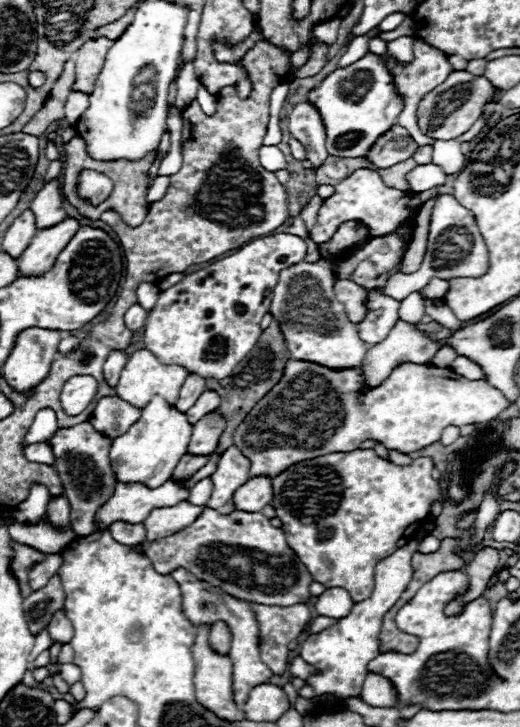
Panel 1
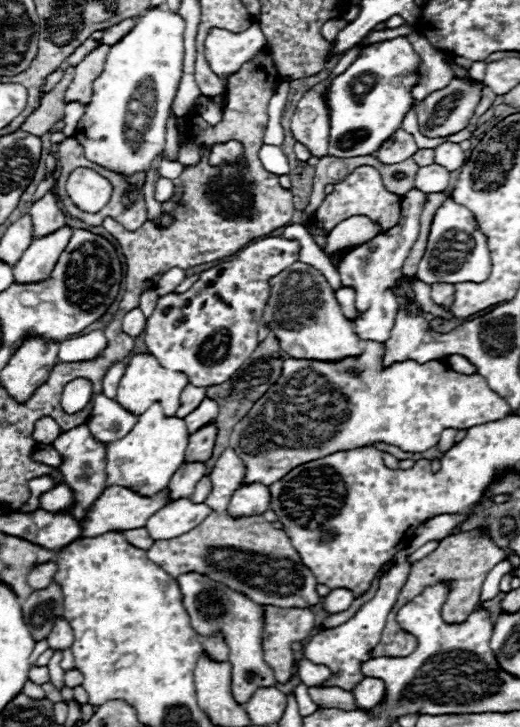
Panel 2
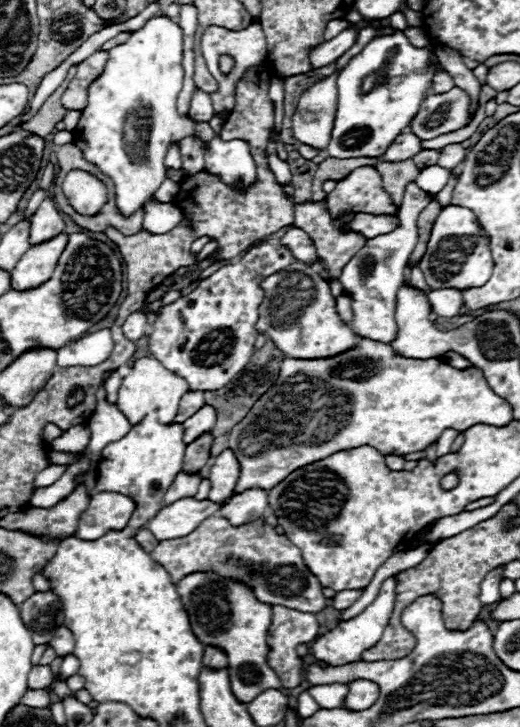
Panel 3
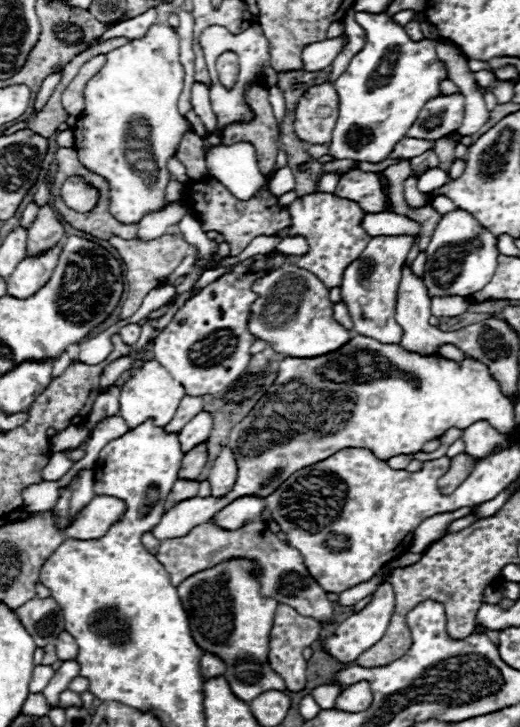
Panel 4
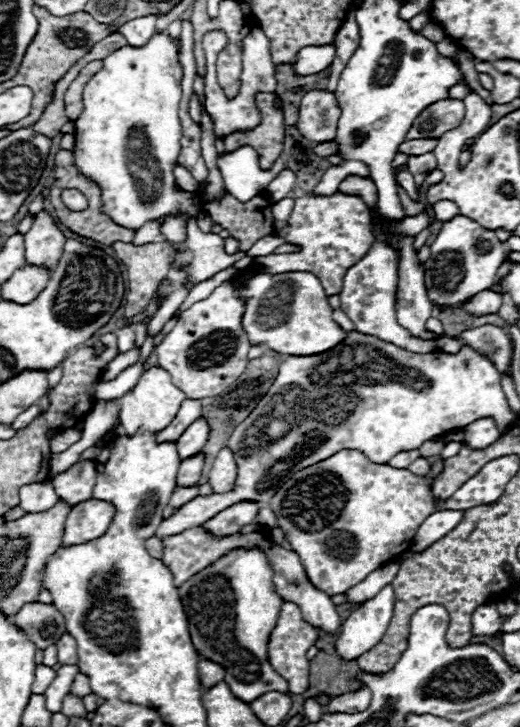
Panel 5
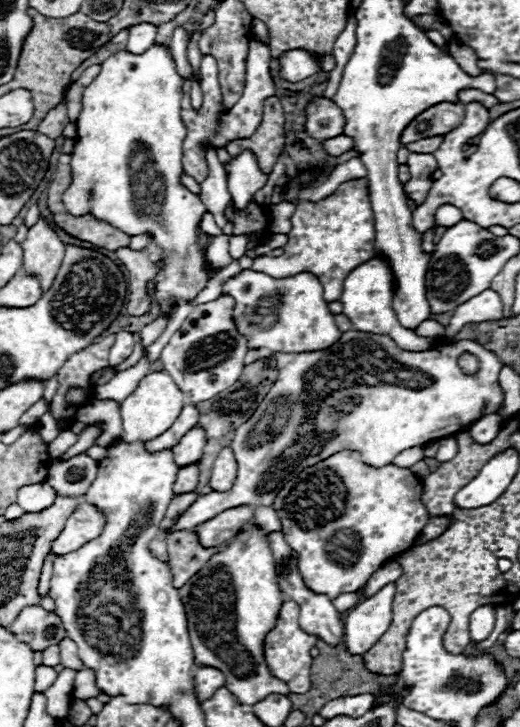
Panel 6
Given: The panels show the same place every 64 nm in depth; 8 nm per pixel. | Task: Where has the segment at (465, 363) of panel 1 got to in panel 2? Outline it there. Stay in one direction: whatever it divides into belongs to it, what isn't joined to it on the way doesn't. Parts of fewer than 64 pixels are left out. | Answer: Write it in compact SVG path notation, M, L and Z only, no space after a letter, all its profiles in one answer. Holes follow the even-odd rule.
M448 356L448 366L460 374L474 374L476 368L462 356Z

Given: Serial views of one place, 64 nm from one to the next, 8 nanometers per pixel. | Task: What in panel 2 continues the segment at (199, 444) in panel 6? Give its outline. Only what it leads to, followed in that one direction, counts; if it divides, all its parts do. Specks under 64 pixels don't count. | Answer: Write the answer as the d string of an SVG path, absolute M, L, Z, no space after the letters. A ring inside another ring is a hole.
M204 398L202 404L194 412L190 412L190 416L184 418L186 420L186 428L188 428L190 434L194 434L194 430L214 422L216 416L218 416L218 404L214 400L210 400L210 398Z

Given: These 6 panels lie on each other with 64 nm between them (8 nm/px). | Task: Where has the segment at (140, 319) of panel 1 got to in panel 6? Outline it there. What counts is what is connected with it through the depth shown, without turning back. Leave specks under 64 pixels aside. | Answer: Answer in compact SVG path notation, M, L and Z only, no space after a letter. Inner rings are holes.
M118 332L116 342L110 350L110 366L124 362L132 354L132 348L134 348L134 334L132 332Z

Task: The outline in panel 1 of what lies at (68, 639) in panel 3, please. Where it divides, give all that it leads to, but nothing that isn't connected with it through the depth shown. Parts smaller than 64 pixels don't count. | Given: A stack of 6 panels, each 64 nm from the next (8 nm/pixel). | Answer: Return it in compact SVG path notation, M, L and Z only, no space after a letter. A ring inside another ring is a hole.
M58 610L50 622L50 638L52 642L60 642L60 644L68 644L72 640L72 624L70 620L66 618L64 610Z

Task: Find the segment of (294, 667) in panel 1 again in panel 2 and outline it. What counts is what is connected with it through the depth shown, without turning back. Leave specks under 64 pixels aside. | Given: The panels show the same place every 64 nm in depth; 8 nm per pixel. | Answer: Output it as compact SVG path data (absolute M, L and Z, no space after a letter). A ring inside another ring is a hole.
M298 660L298 678L308 687L318 686L331 677L326 666L316 666L308 660Z

